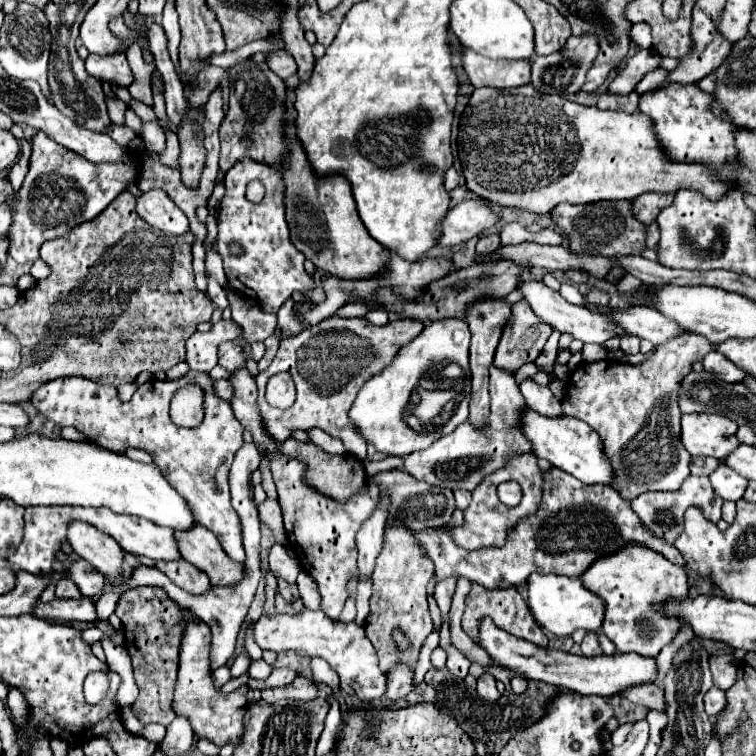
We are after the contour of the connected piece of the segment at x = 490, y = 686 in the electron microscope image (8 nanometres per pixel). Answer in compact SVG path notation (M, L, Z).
M485 673L477 681L477 693L481 695L483 701L489 701L489 703L493 703L493 701L497 701L501 697L501 693L497 691L497 685L495 685L495 677L489 675L489 673Z

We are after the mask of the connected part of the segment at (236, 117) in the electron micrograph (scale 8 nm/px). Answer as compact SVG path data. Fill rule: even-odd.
M245 59L229 69L229 87L231 87L231 97L229 97L229 111L221 123L219 129L219 139L221 139L221 153L219 153L219 169L225 173L235 165L235 161L241 161L243 157L267 163L267 165L277 165L281 169L281 157L287 151L285 141L283 141L283 109L285 109L285 83L279 79L265 63L255 63L253 59Z

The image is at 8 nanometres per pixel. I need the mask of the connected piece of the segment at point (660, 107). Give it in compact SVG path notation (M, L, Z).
M671 85L671 89L657 89L641 95L639 111L655 121L655 133L673 161L705 163L711 167L735 163L733 133L737 127L731 125L731 121L719 121L719 117L707 109L707 101L711 101L711 95L703 93L697 85Z

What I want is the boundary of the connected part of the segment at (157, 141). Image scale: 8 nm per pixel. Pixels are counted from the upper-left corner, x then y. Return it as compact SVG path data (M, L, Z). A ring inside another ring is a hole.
M157 121L143 123L141 139L143 139L147 151L155 151L155 153L165 151L165 133L163 133L163 129L161 129L161 125Z

